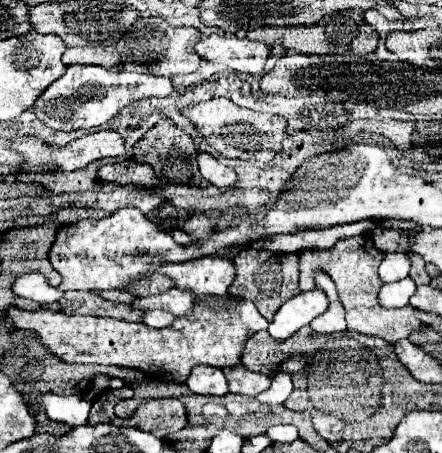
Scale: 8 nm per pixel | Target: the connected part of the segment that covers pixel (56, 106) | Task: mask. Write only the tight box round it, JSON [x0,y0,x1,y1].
[33,65,173,131]

